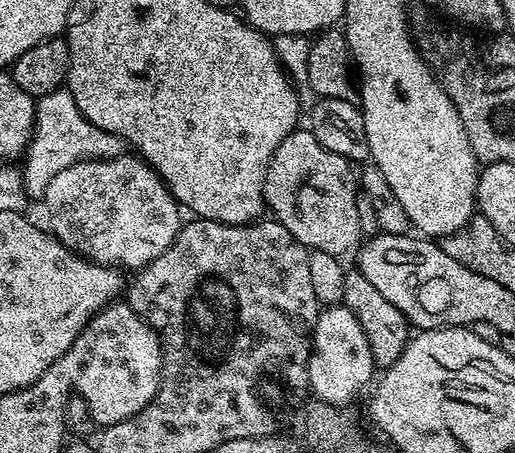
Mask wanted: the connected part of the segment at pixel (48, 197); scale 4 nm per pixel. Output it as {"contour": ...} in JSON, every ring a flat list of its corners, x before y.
{"contour":[[121,154,99,160,77,160,68,168,63,168,44,187,42,203,45,212,38,217,47,232,63,242,72,252,78,252,85,260,105,266,119,266,121,269,139,270,148,264,162,250,166,250,180,233,181,205,172,197,172,191,161,180,160,175,145,164,139,155]]}

